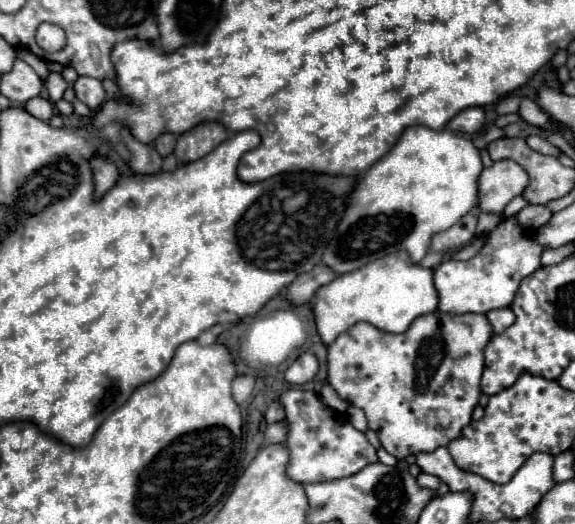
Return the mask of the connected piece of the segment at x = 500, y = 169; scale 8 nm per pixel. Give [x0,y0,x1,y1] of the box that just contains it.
[475,160,529,214]

